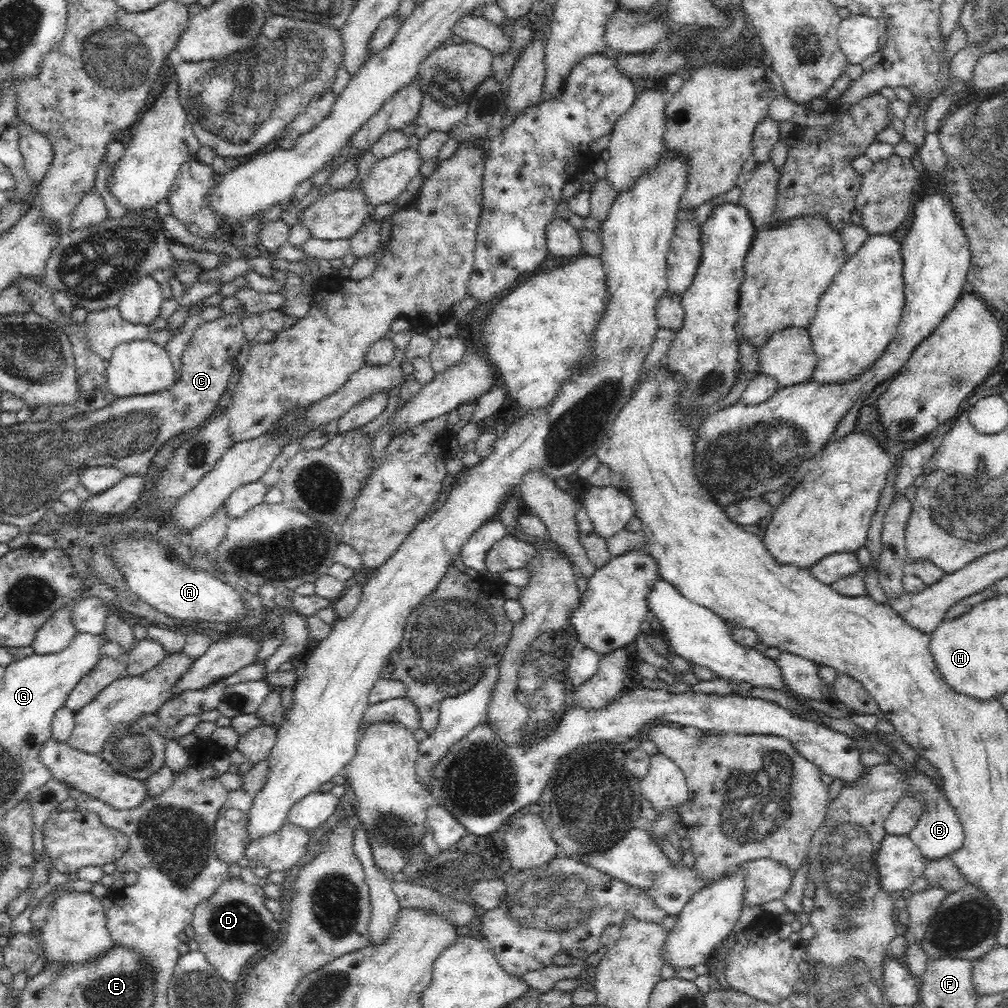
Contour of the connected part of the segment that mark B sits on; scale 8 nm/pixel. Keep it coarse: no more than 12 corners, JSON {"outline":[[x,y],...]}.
{"outline":[[910,764],[905,793],[924,811],[908,838],[930,860],[953,856],[964,829],[942,785]]}

